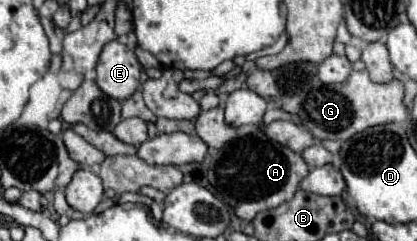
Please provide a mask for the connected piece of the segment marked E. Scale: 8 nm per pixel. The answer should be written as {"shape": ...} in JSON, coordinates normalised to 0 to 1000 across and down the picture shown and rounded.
{"shape":[[[269,166],[249,191],[240,224],[230,274],[230,340],[259,398],[273,398],[278,415],[302,415],[336,357],[336,290],[341,274],[326,249],[321,207],[283,166]]]}

